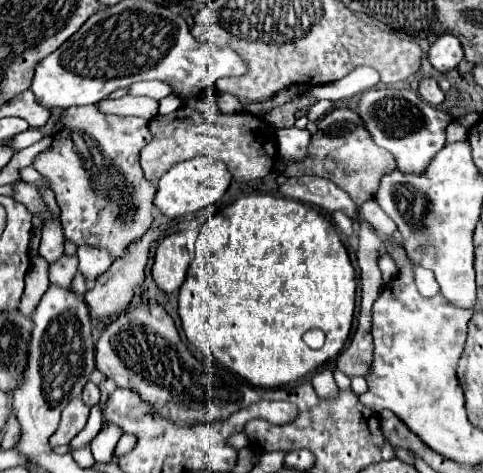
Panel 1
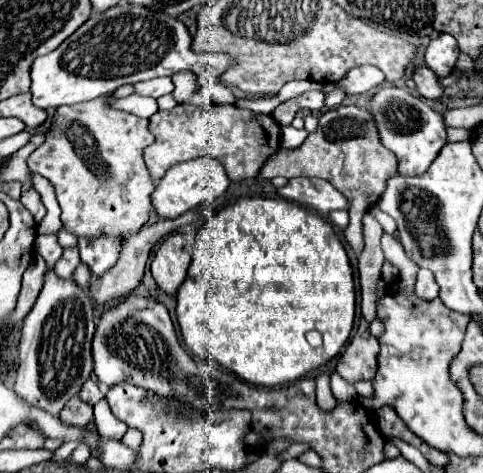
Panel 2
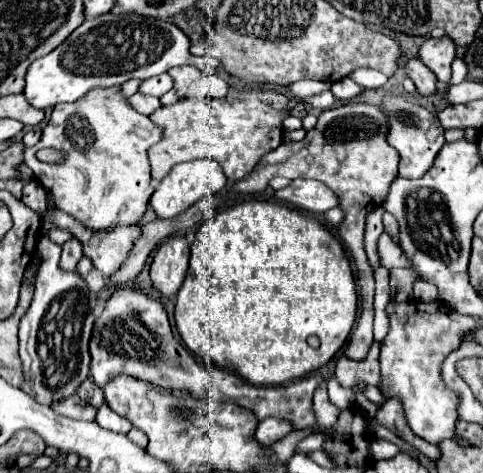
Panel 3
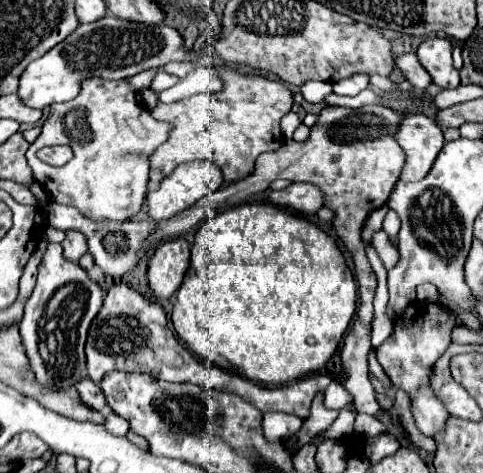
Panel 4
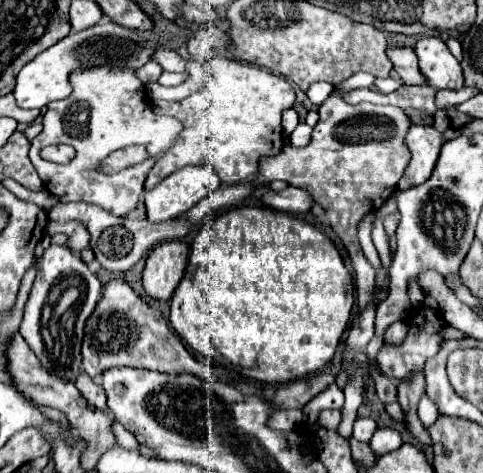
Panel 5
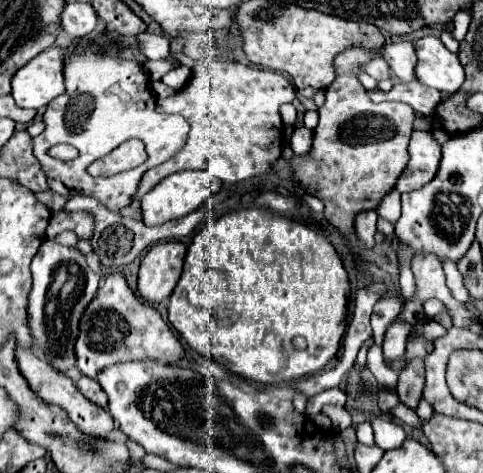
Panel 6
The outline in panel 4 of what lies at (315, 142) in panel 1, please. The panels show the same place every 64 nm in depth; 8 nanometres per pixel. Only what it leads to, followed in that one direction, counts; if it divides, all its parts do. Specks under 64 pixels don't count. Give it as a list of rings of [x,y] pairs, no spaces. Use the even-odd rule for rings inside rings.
[[[326,106],[320,112],[318,122],[310,128],[310,136],[302,144],[298,144],[294,140],[286,140],[280,146],[280,150],[258,156],[254,172],[250,176],[246,176],[244,180],[238,180],[234,184],[228,184],[228,186],[204,196],[192,208],[188,208],[168,220],[160,220],[158,222],[160,228],[156,228],[156,236],[152,236],[152,240],[148,240],[148,244],[144,244],[144,248],[140,248],[138,260],[148,252],[148,248],[158,244],[160,240],[176,238],[182,232],[188,232],[192,226],[200,224],[202,212],[208,206],[222,208],[222,206],[240,204],[246,196],[264,192],[276,178],[286,178],[290,182],[314,182],[324,192],[326,202],[328,202],[326,206],[336,212],[332,226],[336,230],[336,234],[340,236],[340,240],[344,242],[346,250],[352,254],[354,266],[356,266],[360,306],[358,306],[358,316],[356,316],[352,328],[348,330],[348,334],[344,338],[344,348],[342,348],[342,368],[348,374],[344,388],[354,396],[356,412],[374,416],[380,410],[380,406],[374,398],[374,388],[368,380],[366,356],[372,348],[370,324],[372,324],[372,316],[374,316],[372,300],[376,294],[376,274],[368,262],[364,244],[360,240],[360,232],[362,232],[366,216],[372,210],[386,204],[396,180],[400,178],[400,172],[404,166],[404,152],[394,140],[398,124],[400,124],[400,116],[394,110],[384,108],[384,106],[362,106],[358,110]]]

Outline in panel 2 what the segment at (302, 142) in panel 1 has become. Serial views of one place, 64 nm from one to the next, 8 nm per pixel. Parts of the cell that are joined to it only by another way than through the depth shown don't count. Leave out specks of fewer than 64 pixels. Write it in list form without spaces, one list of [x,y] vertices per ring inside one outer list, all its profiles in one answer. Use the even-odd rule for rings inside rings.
[[[286,126],[282,128],[282,140],[280,140],[280,146],[286,148],[286,150],[294,150],[294,148],[300,148],[298,144],[302,144],[306,140],[308,132],[306,130],[296,130],[292,126]]]

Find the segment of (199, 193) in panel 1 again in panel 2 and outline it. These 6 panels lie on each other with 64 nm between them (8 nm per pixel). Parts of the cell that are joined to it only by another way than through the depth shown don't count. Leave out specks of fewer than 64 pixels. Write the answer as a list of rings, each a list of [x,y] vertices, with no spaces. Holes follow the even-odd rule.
[[[194,158],[188,162],[180,162],[174,164],[166,176],[160,180],[160,184],[156,186],[154,194],[152,194],[152,204],[156,208],[156,212],[162,218],[178,218],[180,214],[198,208],[200,204],[210,204],[214,202],[218,196],[222,196],[226,192],[230,184],[230,178],[226,176],[224,166],[214,160],[214,158]]]

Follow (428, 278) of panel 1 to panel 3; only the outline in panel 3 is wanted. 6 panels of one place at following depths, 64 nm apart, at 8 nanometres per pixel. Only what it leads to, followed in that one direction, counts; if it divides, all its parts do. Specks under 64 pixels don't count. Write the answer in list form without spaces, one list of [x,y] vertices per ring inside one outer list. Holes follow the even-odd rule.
[[[418,278],[414,282],[414,298],[422,302],[434,302],[438,298],[438,288],[434,284],[428,284],[424,278]]]

